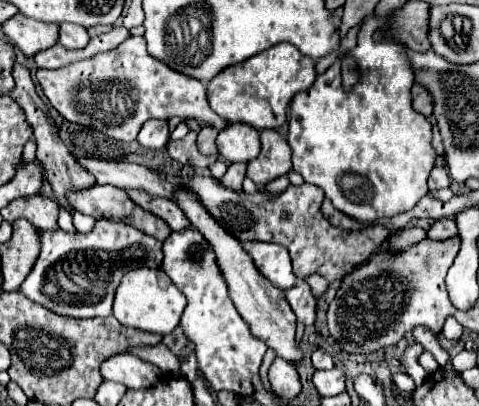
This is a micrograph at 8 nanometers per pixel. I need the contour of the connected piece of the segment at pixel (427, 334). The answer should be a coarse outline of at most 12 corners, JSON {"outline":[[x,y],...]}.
{"outline":[[418,326],[412,330],[420,342],[440,366],[446,366],[450,356],[440,346],[438,336],[428,328]]}

